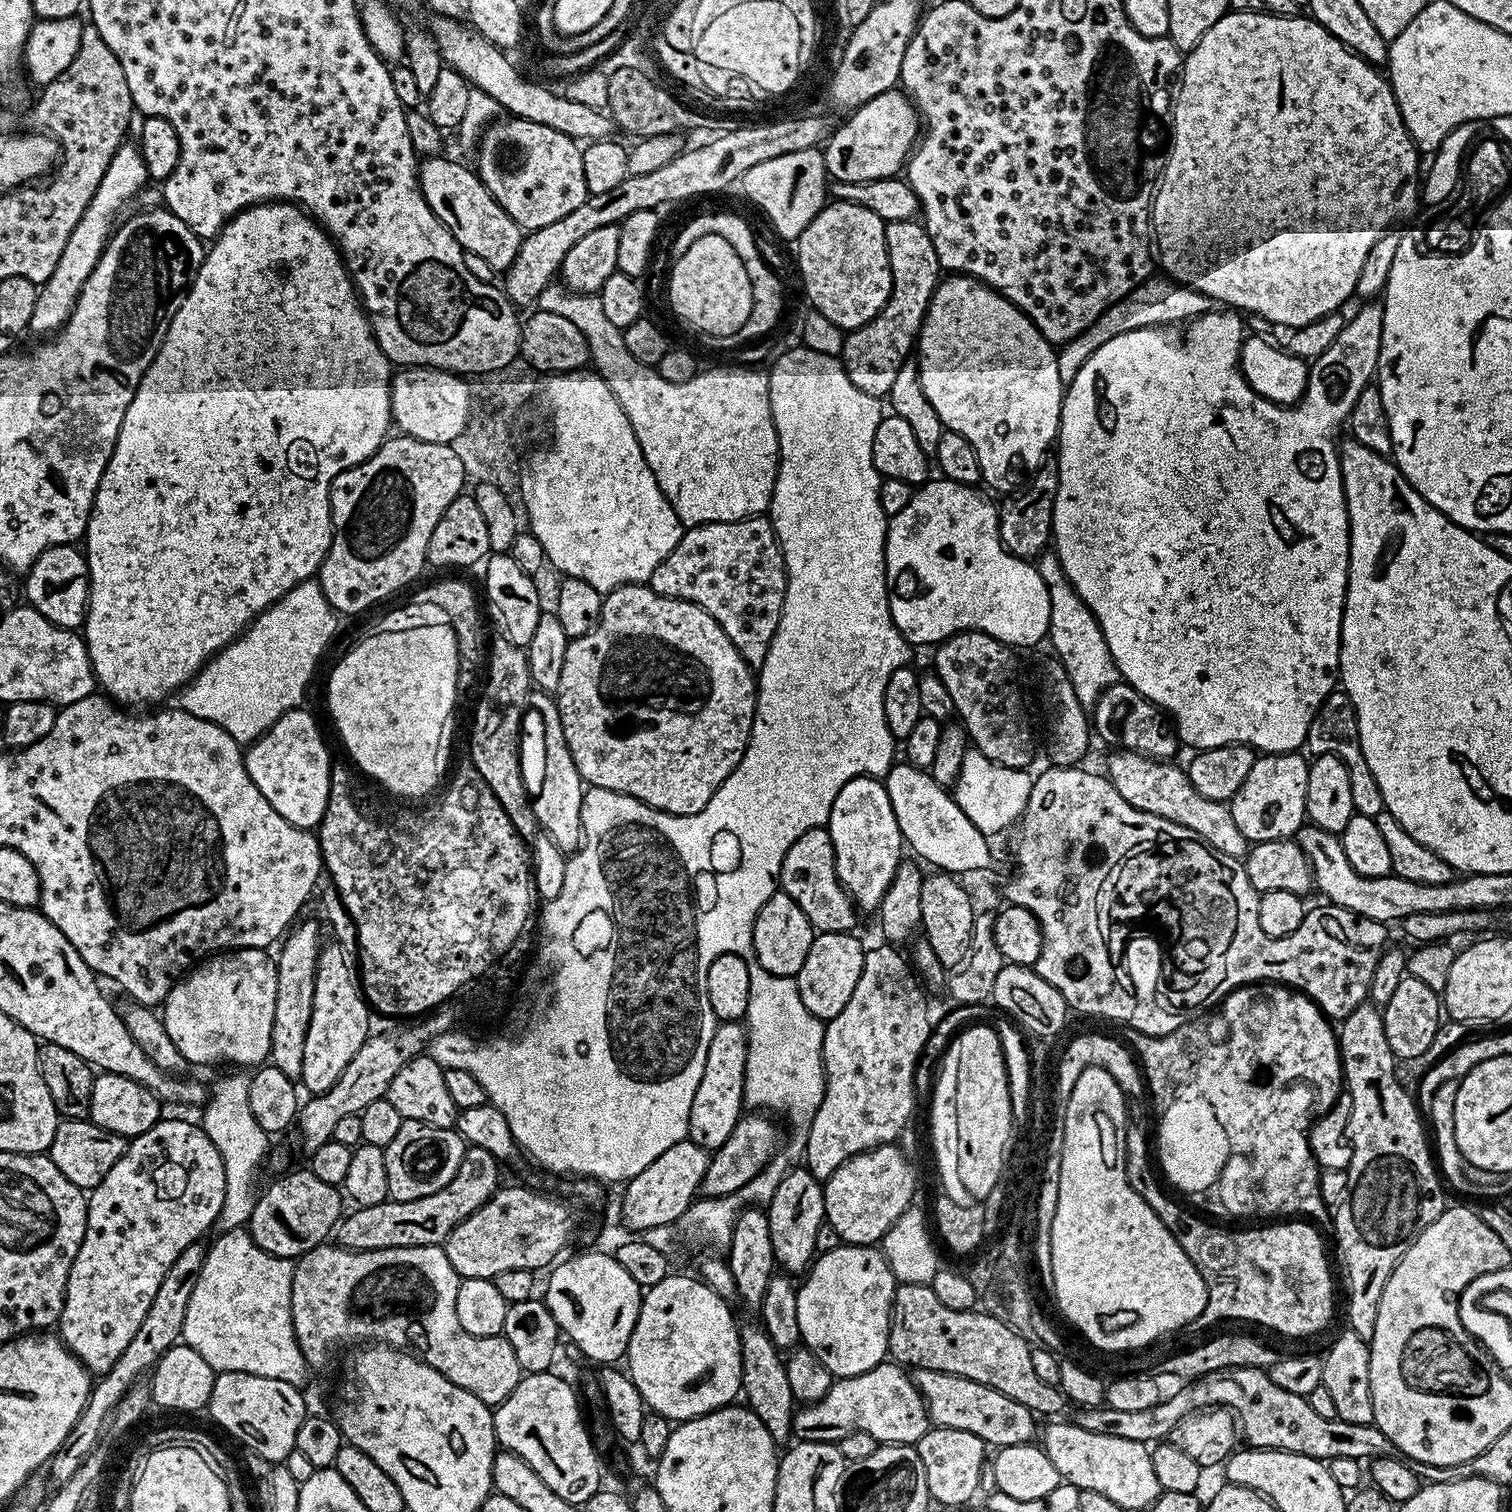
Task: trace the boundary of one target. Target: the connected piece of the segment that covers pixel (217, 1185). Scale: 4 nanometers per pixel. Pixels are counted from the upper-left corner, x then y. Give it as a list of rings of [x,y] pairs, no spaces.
[[[168,1118],[159,1120],[154,1127],[146,1130],[146,1134],[131,1137],[124,1156],[118,1158],[118,1162],[114,1162],[110,1174],[106,1174],[106,1178],[102,1178],[99,1186],[91,1189],[88,1196],[86,1234],[82,1238],[82,1246],[70,1266],[70,1274],[64,1291],[64,1305],[58,1321],[58,1335],[64,1341],[64,1347],[79,1358],[89,1373],[103,1374],[109,1372],[114,1366],[114,1362],[122,1354],[122,1350],[126,1350],[126,1346],[130,1346],[130,1341],[134,1338],[134,1334],[138,1334],[146,1314],[152,1310],[152,1303],[158,1294],[158,1286],[162,1286],[162,1278],[166,1274],[166,1270],[170,1270],[170,1266],[174,1266],[174,1258],[178,1258],[182,1254],[182,1250],[186,1250],[192,1244],[197,1243],[201,1239],[200,1235],[208,1227],[211,1226],[212,1228],[217,1223],[217,1216],[222,1210],[225,1194],[226,1177],[222,1158],[219,1157],[213,1142],[210,1142],[210,1138],[203,1132],[201,1125],[196,1122],[191,1124],[188,1120],[168,1120]]]

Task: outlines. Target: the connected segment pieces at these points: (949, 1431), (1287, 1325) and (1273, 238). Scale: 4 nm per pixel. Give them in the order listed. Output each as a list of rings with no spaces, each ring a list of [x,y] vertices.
[[[932,1426],[914,1447],[918,1450],[918,1458],[922,1458],[922,1466],[926,1466],[928,1495],[935,1503],[937,1500],[940,1504],[964,1504],[980,1492],[980,1479],[986,1467],[986,1445],[982,1438],[970,1434],[970,1430]]]
[[[1134,1102],[1128,1104],[1128,1114],[1130,1119],[1126,1124],[1126,1135],[1122,1140],[1122,1151],[1124,1153],[1124,1169],[1128,1175],[1130,1186],[1143,1198],[1146,1206],[1150,1206],[1150,1210],[1154,1210],[1154,1214],[1158,1214],[1158,1218],[1166,1226],[1166,1230],[1170,1230],[1172,1237],[1178,1242],[1178,1246],[1182,1246],[1182,1250],[1186,1250],[1186,1254],[1190,1258],[1190,1262],[1194,1262],[1194,1266],[1202,1274],[1204,1285],[1208,1291],[1208,1304],[1202,1310],[1198,1321],[1199,1327],[1208,1328],[1211,1324],[1216,1324],[1219,1320],[1249,1320],[1252,1324],[1261,1324],[1264,1328],[1273,1328],[1276,1332],[1281,1332],[1284,1336],[1308,1336],[1311,1332],[1320,1332],[1328,1324],[1328,1319],[1332,1316],[1332,1272],[1328,1269],[1328,1256],[1324,1253],[1324,1240],[1311,1228],[1313,1225],[1308,1224],[1276,1224],[1280,1222],[1268,1222],[1265,1228],[1248,1228],[1245,1232],[1231,1232],[1228,1228],[1219,1228],[1219,1223],[1209,1222],[1207,1219],[1199,1220],[1192,1212],[1187,1212],[1184,1208],[1179,1208],[1162,1189],[1156,1185],[1156,1176],[1152,1173],[1152,1164],[1148,1161],[1148,1116],[1144,1113],[1144,1108],[1140,1104]]]
[[[1227,11],[1206,34],[1202,34],[1202,42],[1194,46],[1192,52],[1187,53],[1182,60],[1182,71],[1178,76],[1178,91],[1174,96],[1174,107],[1170,113],[1172,121],[1172,143],[1168,149],[1168,163],[1164,165],[1164,174],[1158,181],[1155,196],[1152,197],[1152,234],[1154,237],[1154,248],[1158,253],[1158,264],[1165,273],[1177,284],[1184,284],[1187,288],[1198,290],[1206,294],[1217,305],[1227,306],[1232,310],[1239,310],[1244,314],[1261,316],[1271,322],[1273,326],[1282,328],[1301,328],[1307,324],[1313,324],[1315,320],[1321,320],[1323,316],[1328,316],[1332,312],[1340,312],[1343,304],[1348,299],[1353,299],[1358,274],[1362,271],[1362,262],[1366,262],[1366,254],[1370,254],[1370,246],[1378,242],[1381,234],[1389,231],[1393,227],[1395,220],[1400,220],[1403,216],[1412,216],[1416,212],[1416,203],[1419,205],[1422,200],[1422,168],[1420,172],[1421,153],[1418,151],[1416,143],[1410,138],[1406,126],[1402,122],[1402,114],[1398,110],[1398,102],[1394,98],[1392,81],[1379,67],[1365,62],[1361,56],[1354,54],[1334,34],[1327,32],[1318,21],[1309,18],[1307,15],[1298,16],[1271,16],[1266,14],[1250,14],[1249,12]]]

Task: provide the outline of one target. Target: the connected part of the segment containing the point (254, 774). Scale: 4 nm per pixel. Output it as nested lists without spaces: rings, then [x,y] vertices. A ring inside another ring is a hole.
[[[303,707],[292,709],[278,722],[271,724],[263,734],[251,744],[247,745],[244,752],[244,765],[258,790],[262,790],[262,798],[286,818],[295,828],[312,830],[319,825],[324,816],[324,811],[328,805],[328,788],[330,786],[330,759],[328,760],[328,748],[324,745],[324,740],[320,737],[320,728],[316,725],[316,720],[310,713],[304,712]]]

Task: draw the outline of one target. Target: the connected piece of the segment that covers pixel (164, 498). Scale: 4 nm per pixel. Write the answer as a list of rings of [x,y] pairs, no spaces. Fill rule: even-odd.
[[[265,202],[263,204],[254,204],[251,208],[244,208],[237,216],[233,216],[225,224],[220,235],[211,241],[210,247],[212,249],[209,252],[207,249],[206,255],[195,269],[194,279],[188,284],[188,293],[184,295],[182,306],[178,306],[178,314],[174,314],[174,318],[168,327],[166,338],[162,342],[154,362],[150,362],[142,382],[138,386],[138,390],[122,418],[122,426],[118,430],[114,454],[102,474],[102,482],[98,486],[96,497],[92,503],[92,512],[88,515],[88,530],[82,540],[88,558],[88,613],[84,616],[84,623],[82,625],[84,644],[88,647],[88,657],[96,675],[97,685],[101,689],[105,688],[103,691],[120,706],[129,706],[128,704],[156,706],[164,702],[159,702],[159,700],[166,699],[172,691],[175,693],[177,690],[183,689],[184,685],[189,680],[194,679],[197,672],[216,653],[224,649],[227,644],[231,644],[261,612],[265,612],[274,602],[278,602],[278,598],[282,598],[291,588],[298,586],[304,580],[313,579],[319,573],[320,563],[324,560],[324,555],[328,553],[328,547],[332,544],[332,501],[330,499],[332,479],[340,472],[354,467],[355,464],[360,464],[363,460],[368,460],[376,453],[389,435],[388,424],[390,428],[390,425],[393,423],[393,365],[386,358],[384,351],[378,346],[376,336],[372,333],[372,327],[368,321],[368,313],[365,312],[364,305],[360,303],[356,285],[352,283],[352,277],[348,275],[343,255],[340,249],[337,248],[335,240],[303,208],[291,202]]]

